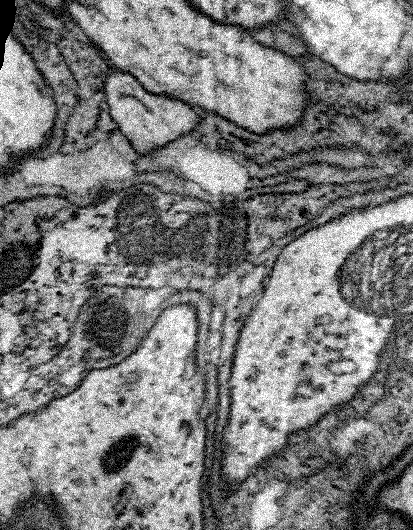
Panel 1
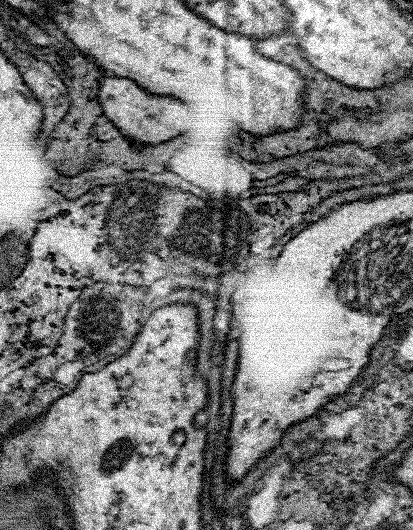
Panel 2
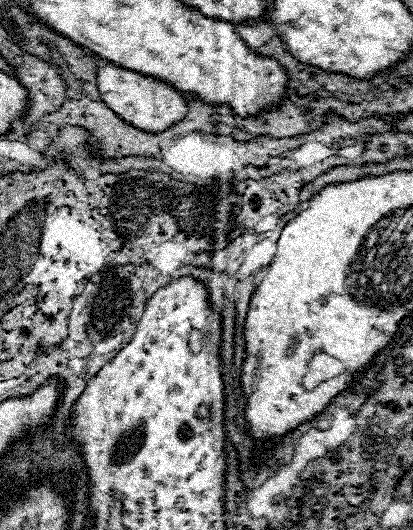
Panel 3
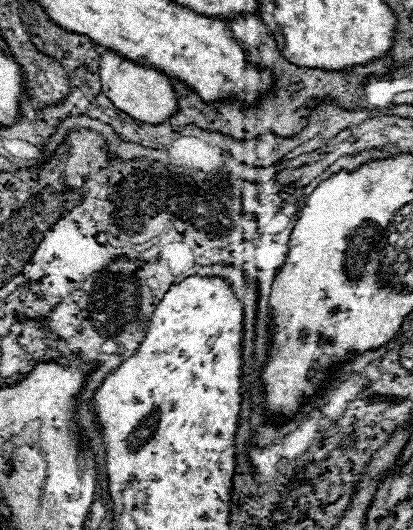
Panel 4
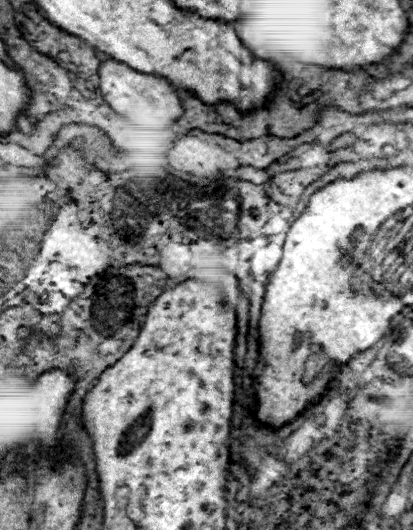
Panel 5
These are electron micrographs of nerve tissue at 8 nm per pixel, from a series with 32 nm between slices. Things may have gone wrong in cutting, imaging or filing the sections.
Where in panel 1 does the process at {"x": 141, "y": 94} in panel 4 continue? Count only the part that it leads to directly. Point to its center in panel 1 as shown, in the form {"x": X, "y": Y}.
{"x": 150, "y": 121}

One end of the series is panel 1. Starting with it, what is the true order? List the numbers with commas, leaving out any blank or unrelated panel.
1, 2, 3, 5, 4

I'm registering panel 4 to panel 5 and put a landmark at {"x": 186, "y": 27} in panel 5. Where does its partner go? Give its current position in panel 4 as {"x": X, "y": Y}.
{"x": 185, "y": 26}

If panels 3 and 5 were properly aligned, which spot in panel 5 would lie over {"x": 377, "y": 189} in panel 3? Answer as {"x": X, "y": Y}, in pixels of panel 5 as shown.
{"x": 383, "y": 191}

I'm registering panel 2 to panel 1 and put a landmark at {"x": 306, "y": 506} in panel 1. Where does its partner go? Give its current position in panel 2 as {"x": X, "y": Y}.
{"x": 306, "y": 495}

